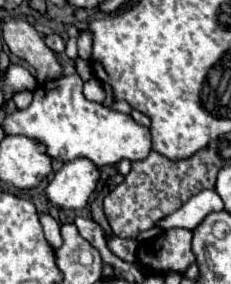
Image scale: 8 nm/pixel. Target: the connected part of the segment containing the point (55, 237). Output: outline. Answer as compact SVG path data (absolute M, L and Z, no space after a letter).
M49 213L40 216L40 223L49 244L58 249L63 243L59 223Z

